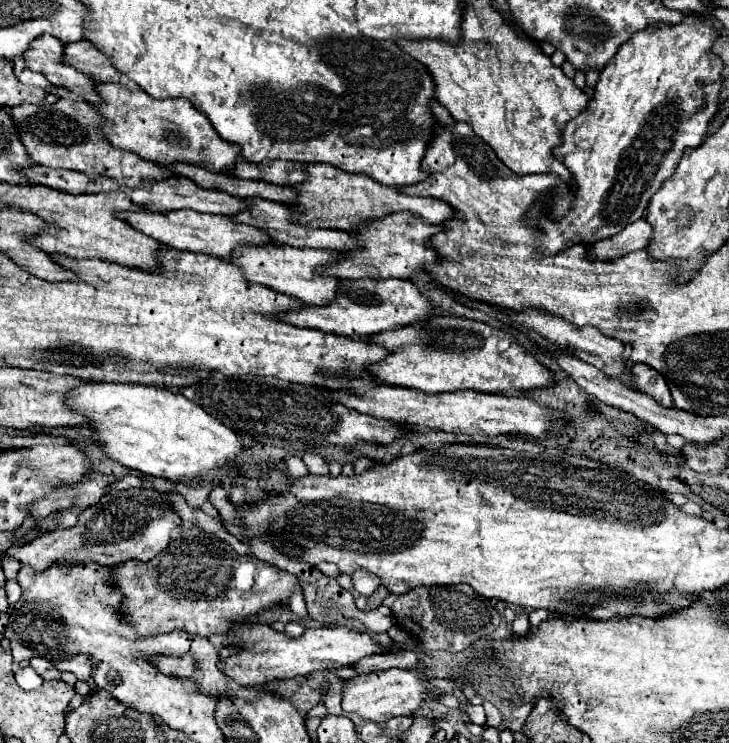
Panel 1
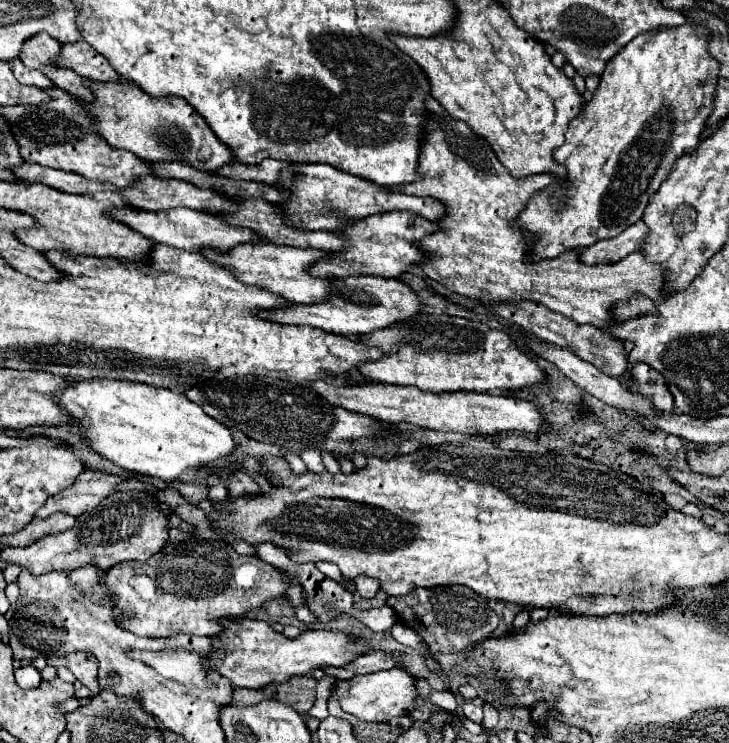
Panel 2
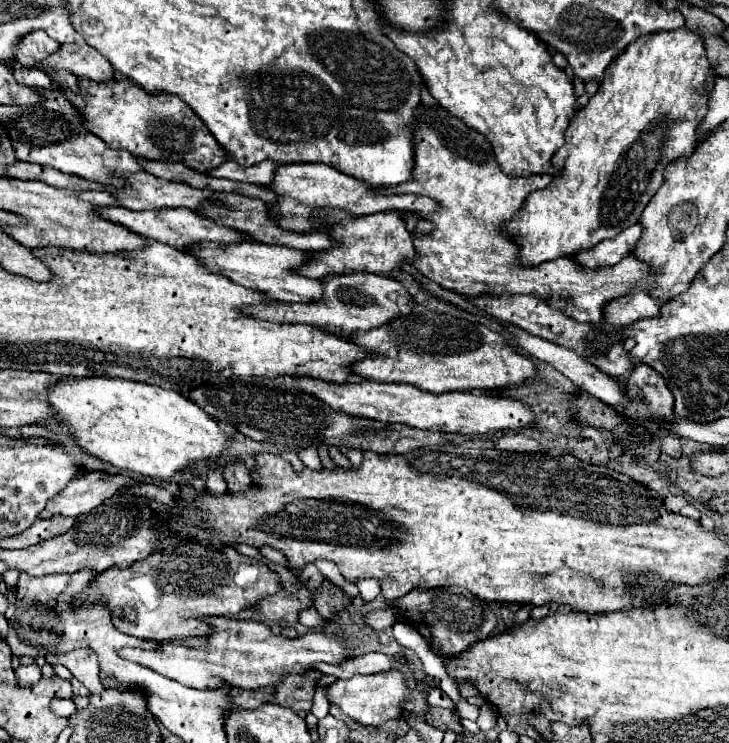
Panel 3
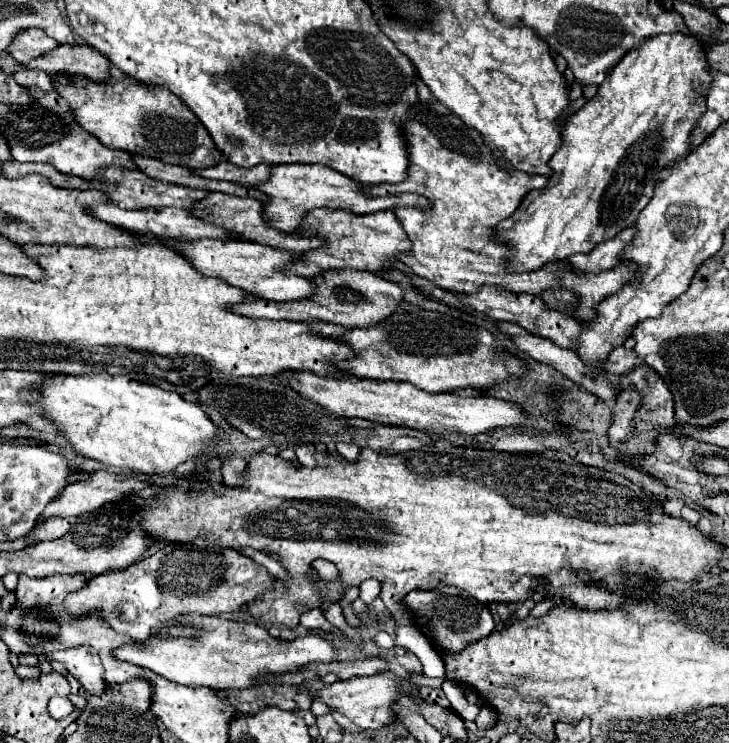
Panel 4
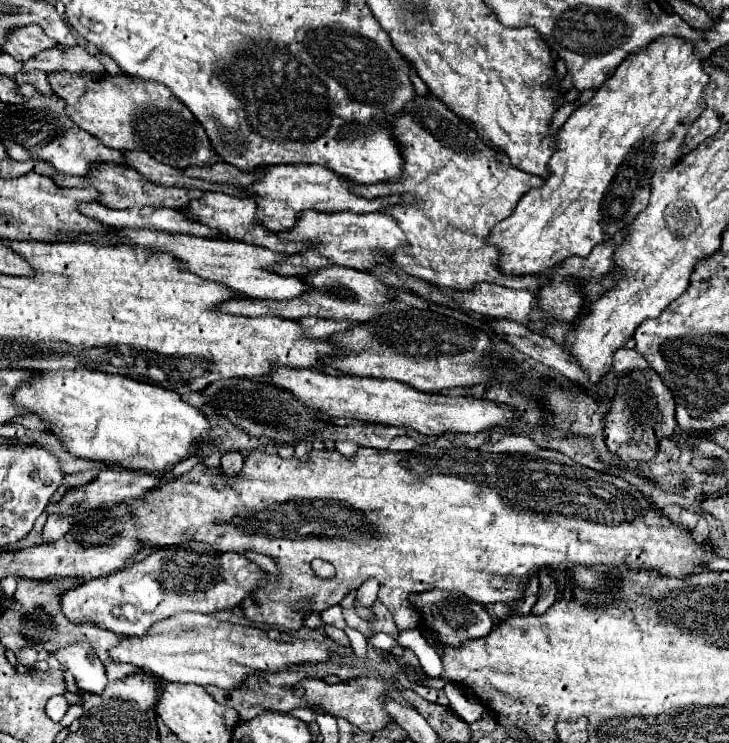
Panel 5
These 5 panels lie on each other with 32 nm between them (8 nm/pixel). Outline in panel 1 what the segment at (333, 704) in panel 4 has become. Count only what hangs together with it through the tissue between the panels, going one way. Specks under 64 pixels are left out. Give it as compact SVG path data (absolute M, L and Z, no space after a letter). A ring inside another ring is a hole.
M402 668L358 674L342 684L342 708L346 712L356 712L370 722L386 722L394 716L410 716L418 710L424 698L432 698L430 690L424 688L424 682L428 682L428 676L424 676L422 672Z

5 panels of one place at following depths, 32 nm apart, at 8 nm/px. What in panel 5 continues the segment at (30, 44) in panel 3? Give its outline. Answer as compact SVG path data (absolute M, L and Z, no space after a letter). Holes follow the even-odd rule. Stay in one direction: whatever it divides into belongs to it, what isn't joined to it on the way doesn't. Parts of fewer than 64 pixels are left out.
M24 26L24 28L14 28L8 34L8 40L2 52L12 54L16 60L30 60L36 52L48 50L52 46L54 46L54 40L48 38L40 28Z

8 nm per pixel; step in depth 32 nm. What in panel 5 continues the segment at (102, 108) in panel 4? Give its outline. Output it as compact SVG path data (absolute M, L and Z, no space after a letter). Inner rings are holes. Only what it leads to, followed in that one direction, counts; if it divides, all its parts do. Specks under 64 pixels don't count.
M50 72L48 82L52 92L66 102L68 116L108 148L144 150L162 164L176 168L218 162L202 124L160 82L140 80L128 74L104 74L100 80L92 80L90 76L72 76L68 72Z

